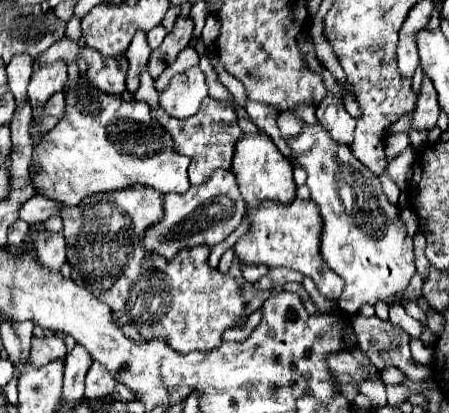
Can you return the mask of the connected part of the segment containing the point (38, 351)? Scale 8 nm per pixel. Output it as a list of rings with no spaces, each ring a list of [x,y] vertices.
[[[32,337],[32,353],[30,363],[34,367],[42,367],[58,357],[66,357],[66,345],[60,337]]]

